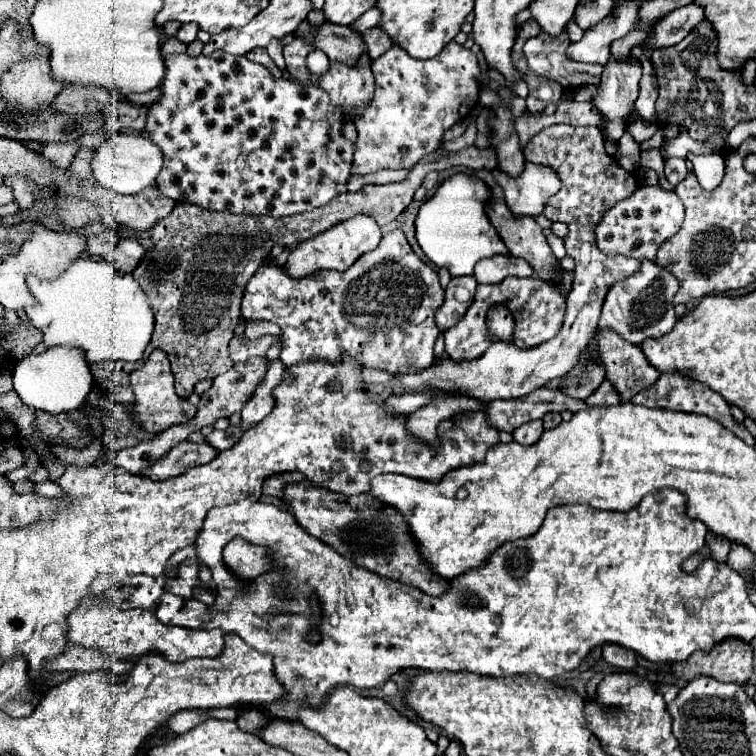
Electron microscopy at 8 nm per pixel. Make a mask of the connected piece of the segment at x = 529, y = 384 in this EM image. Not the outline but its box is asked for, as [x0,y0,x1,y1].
[394,125,640,401]

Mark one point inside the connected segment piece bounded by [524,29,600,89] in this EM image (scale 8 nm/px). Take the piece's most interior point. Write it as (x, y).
(545, 55)

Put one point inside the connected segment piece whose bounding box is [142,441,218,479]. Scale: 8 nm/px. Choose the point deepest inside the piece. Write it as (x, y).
(185, 455)

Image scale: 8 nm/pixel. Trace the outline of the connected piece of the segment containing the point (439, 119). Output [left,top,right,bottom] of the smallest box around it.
[352,41,482,175]

